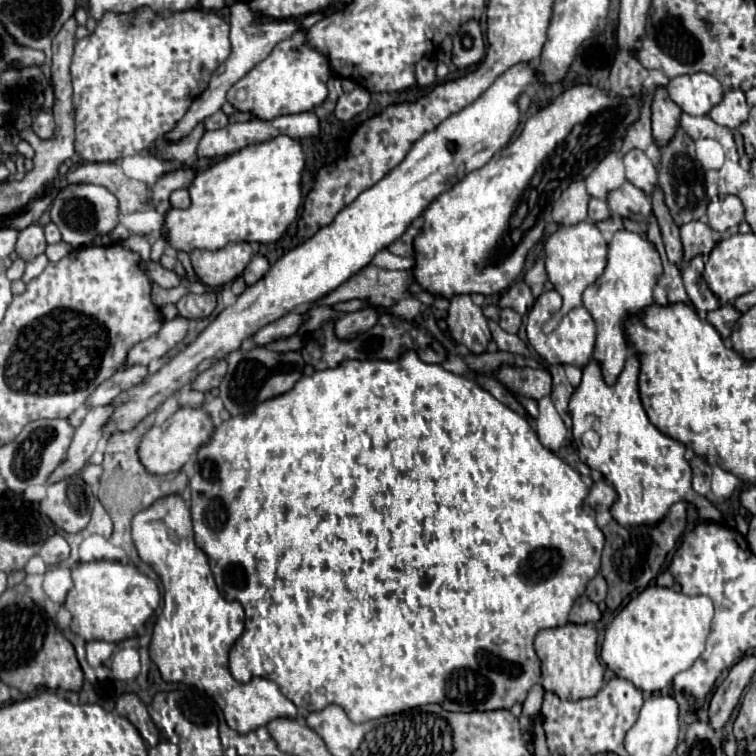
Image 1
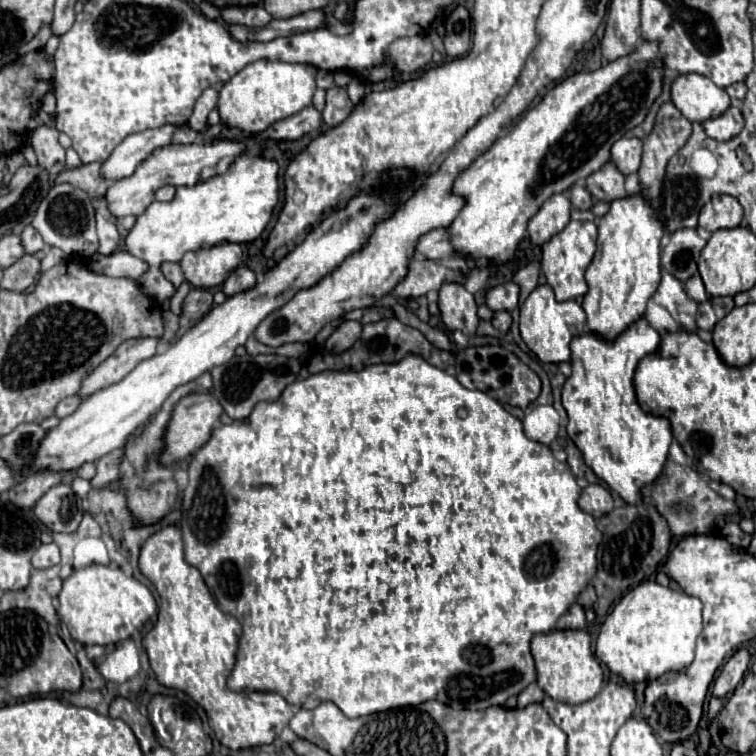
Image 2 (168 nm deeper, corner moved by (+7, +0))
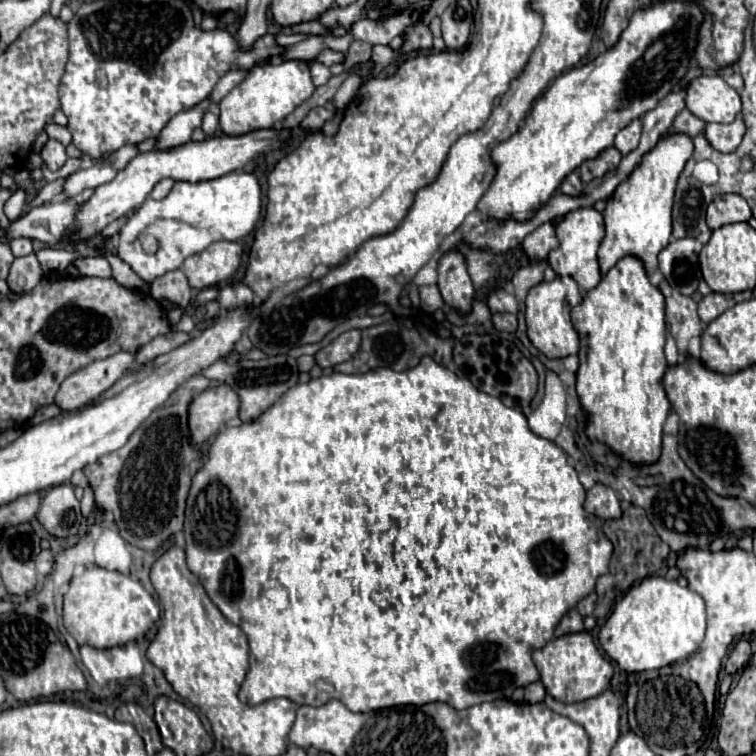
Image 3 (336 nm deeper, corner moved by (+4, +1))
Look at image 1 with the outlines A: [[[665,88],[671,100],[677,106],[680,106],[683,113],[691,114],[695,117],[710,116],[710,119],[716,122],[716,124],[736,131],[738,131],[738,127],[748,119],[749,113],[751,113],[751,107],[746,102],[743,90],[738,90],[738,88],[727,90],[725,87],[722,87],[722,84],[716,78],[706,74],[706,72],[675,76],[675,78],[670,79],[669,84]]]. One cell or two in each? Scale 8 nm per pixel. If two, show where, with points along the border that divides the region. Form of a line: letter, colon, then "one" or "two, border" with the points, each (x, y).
A: two, border (725, 89), (720, 100), (707, 115)

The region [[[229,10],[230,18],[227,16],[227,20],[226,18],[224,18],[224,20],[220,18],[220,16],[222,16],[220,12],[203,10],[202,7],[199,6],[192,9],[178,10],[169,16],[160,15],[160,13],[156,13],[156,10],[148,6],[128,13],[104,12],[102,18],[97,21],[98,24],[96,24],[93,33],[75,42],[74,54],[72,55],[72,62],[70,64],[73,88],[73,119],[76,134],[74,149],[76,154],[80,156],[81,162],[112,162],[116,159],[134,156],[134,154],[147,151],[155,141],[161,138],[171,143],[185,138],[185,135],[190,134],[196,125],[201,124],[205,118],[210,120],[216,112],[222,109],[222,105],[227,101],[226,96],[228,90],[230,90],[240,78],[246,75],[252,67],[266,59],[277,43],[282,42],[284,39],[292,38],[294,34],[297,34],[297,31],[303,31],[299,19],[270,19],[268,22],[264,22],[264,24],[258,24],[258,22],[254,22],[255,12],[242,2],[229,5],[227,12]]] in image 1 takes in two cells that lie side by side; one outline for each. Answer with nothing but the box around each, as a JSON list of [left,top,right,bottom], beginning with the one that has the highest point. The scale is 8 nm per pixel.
[[162,2,303,143],[70,6,231,162]]

